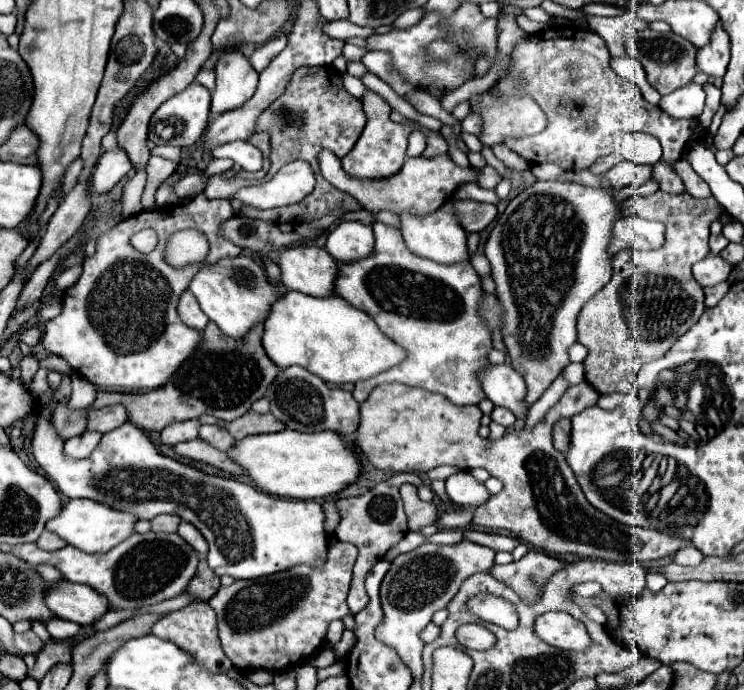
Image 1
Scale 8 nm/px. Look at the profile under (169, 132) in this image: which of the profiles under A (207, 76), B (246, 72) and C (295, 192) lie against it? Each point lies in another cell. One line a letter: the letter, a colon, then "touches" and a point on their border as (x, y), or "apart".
A: touches (203, 86)
B: touches (210, 106)
C: apart

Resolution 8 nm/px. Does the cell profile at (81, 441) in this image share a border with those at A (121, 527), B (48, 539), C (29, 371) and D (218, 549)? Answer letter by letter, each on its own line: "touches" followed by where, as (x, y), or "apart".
A: apart
B: apart
C: apart
D: touches (82, 458)

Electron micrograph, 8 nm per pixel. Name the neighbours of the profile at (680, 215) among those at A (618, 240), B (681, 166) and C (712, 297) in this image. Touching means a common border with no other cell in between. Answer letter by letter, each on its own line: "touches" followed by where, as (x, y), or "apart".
A: touches (646, 219)
B: touches (696, 196)
C: touches (704, 298)

